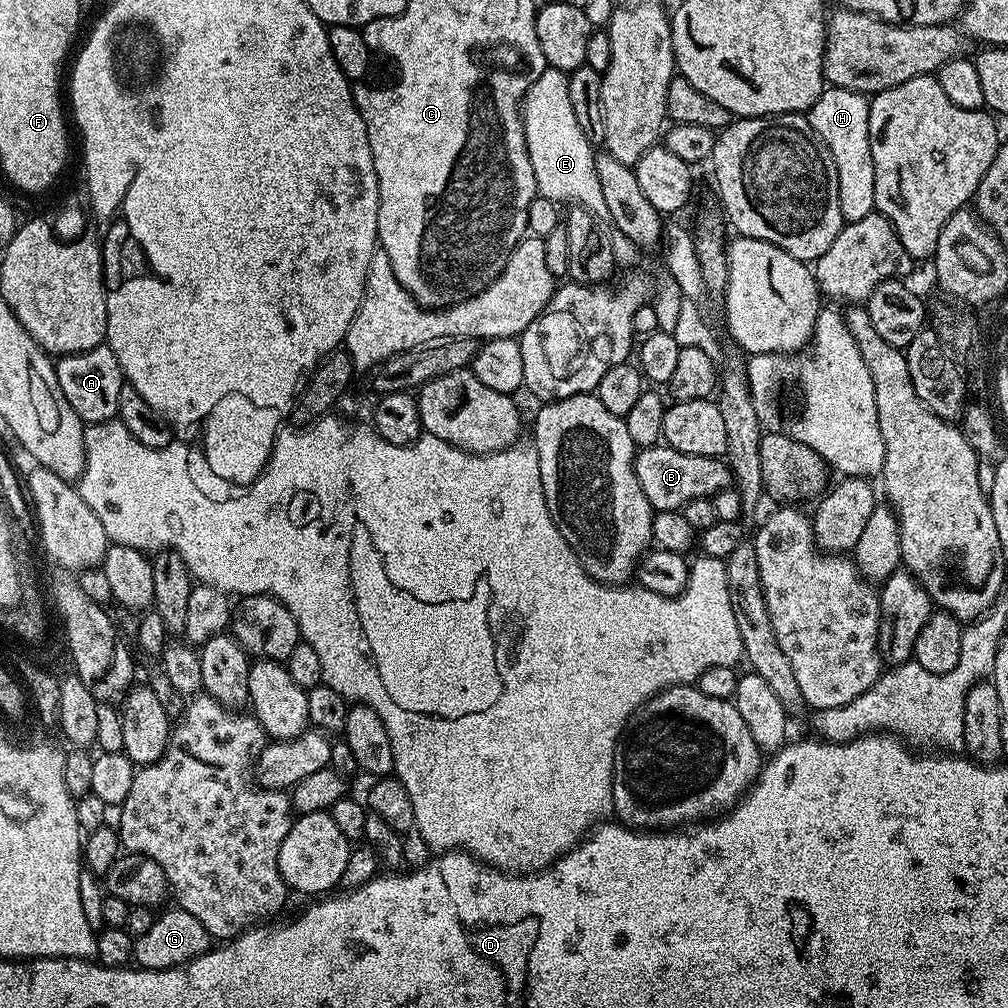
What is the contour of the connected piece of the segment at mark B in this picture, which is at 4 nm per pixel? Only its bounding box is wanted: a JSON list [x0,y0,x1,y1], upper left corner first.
[635,442,734,513]

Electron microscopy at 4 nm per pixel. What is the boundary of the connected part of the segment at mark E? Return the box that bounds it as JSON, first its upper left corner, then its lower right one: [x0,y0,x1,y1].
[522,68,607,218]

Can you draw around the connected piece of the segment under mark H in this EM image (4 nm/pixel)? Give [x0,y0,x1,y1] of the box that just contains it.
[806,86,876,221]

